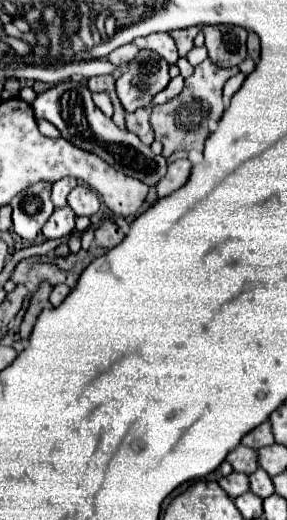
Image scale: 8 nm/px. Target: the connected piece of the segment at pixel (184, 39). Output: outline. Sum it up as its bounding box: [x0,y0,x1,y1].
[169,27,199,57]

